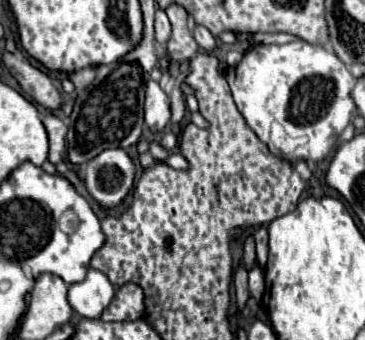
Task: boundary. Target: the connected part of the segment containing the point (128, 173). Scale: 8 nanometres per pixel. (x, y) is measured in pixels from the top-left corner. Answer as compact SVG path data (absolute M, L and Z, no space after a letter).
M122 149L102 151L86 165L84 183L102 209L112 209L124 201L134 185L134 163Z

